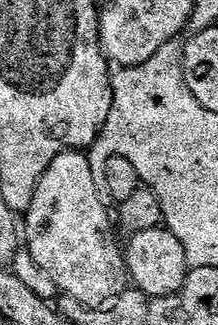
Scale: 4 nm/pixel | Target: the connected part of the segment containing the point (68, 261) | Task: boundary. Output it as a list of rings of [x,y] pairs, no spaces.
[[[66,151],[53,160],[35,191],[35,199],[31,199],[31,207],[23,215],[23,245],[36,263],[51,275],[64,296],[98,305],[107,303],[107,299],[115,299],[115,295],[127,288],[130,279],[125,267],[125,255],[122,246],[117,246],[117,237],[113,234],[113,225],[105,210],[107,201],[93,168],[94,162],[81,151]]]

